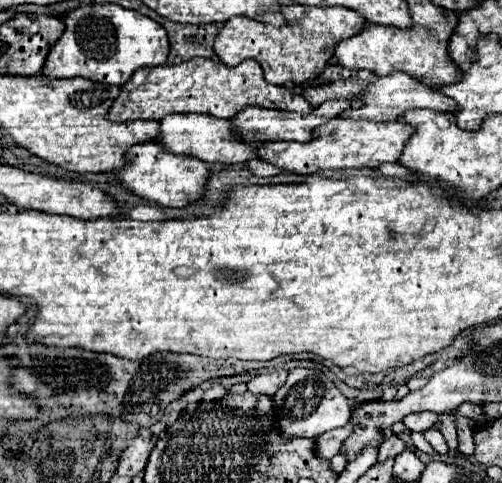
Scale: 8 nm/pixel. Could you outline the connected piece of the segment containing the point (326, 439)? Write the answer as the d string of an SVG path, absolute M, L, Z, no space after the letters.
M353 418L347 422L347 426L343 426L341 430L329 430L321 436L317 436L317 452L323 456L323 458L333 458L335 454L339 454L339 448L343 446L343 442L349 438L353 430Z

